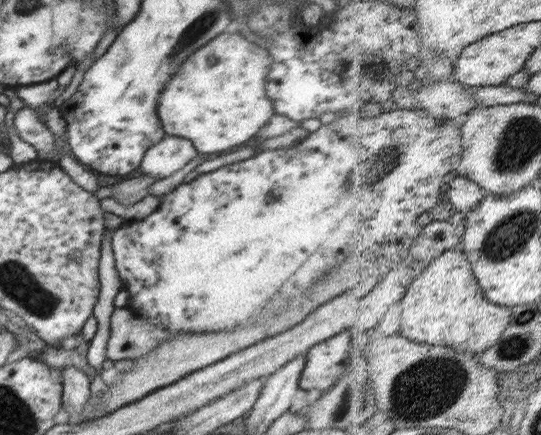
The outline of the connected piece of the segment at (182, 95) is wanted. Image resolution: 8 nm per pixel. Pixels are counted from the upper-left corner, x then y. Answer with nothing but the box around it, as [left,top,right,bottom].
[156,28,273,153]

